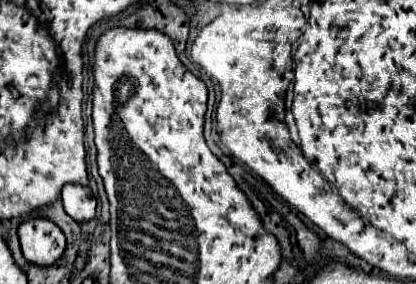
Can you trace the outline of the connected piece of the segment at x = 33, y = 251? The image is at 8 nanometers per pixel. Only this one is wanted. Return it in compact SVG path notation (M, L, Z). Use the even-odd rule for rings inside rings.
M48 219L24 221L18 229L18 235L24 259L38 267L54 265L66 249L64 233Z

